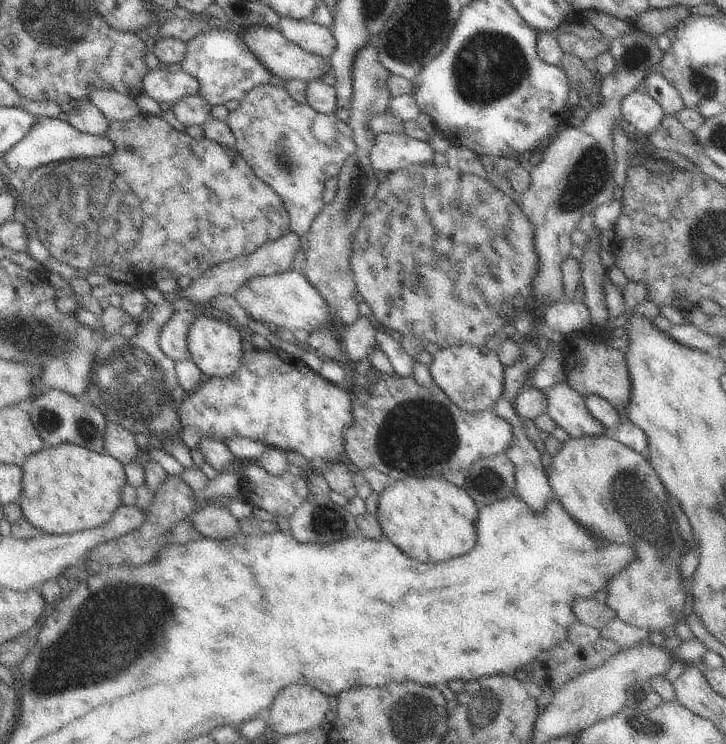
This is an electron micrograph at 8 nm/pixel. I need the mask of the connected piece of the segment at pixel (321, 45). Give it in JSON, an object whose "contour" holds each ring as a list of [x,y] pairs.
{"contour":[[[281,17],[276,28],[284,35],[284,38],[294,42],[306,50],[330,59],[336,48],[334,35],[326,26],[320,25],[310,20]]]}

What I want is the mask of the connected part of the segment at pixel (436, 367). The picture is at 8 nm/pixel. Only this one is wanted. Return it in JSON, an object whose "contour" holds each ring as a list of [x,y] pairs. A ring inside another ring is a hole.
{"contour":[[[462,344],[441,348],[433,356],[434,359],[429,365],[433,382],[456,406],[469,413],[493,410],[493,406],[504,392],[505,383],[505,366],[496,351],[491,351],[485,346]]]}

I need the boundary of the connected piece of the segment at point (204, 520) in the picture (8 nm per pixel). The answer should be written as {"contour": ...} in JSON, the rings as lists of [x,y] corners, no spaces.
{"contour":[[[200,503],[188,519],[190,524],[207,539],[222,542],[239,533],[238,519],[228,508]]]}

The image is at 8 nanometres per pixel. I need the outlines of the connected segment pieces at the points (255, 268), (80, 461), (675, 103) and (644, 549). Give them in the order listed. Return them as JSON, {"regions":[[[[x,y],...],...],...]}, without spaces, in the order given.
{"regions":[[[[294,232],[274,240],[274,242],[266,242],[260,246],[256,252],[248,256],[241,256],[236,260],[225,262],[220,266],[207,270],[200,278],[193,280],[188,288],[181,289],[179,295],[196,306],[204,306],[207,302],[211,302],[214,298],[222,295],[233,295],[244,280],[258,275],[272,275],[288,271],[292,268],[292,262],[300,248],[300,237]]],[[[62,442],[56,446],[46,446],[40,452],[31,454],[21,464],[23,468],[22,495],[19,505],[23,517],[48,534],[63,535],[91,529],[110,522],[112,515],[121,505],[121,492],[127,483],[124,465],[110,454],[94,452],[78,444]]],[[[657,69],[645,77],[642,88],[644,92],[660,104],[665,114],[677,117],[680,110],[685,107],[678,90]]],[[[608,433],[570,438],[551,458],[547,476],[553,494],[572,520],[590,530],[602,542],[638,548],[638,556],[608,584],[605,604],[616,611],[617,617],[626,624],[645,628],[649,632],[672,633],[686,602],[687,585],[682,582],[678,570],[678,564],[684,556],[684,538],[674,520],[674,510],[666,498],[666,490],[649,461]]]]}

